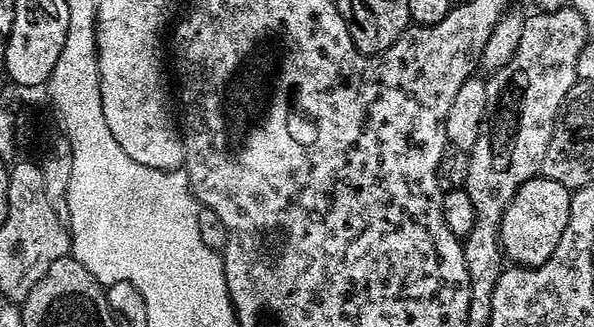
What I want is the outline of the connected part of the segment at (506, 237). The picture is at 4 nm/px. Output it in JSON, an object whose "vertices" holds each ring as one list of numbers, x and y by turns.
{"vertices":[[534,176,517,187,511,204,503,212,499,237,501,253,514,266,544,266,555,252,563,228,567,228,570,187,544,176]]}

